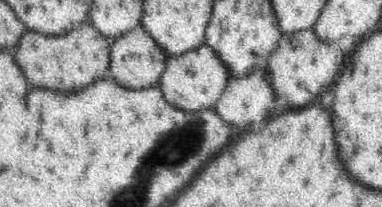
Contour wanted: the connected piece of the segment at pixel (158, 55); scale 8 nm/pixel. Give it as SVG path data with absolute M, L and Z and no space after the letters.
M142 24L111 40L108 76L125 88L143 89L158 85L166 67L167 53L144 30Z

